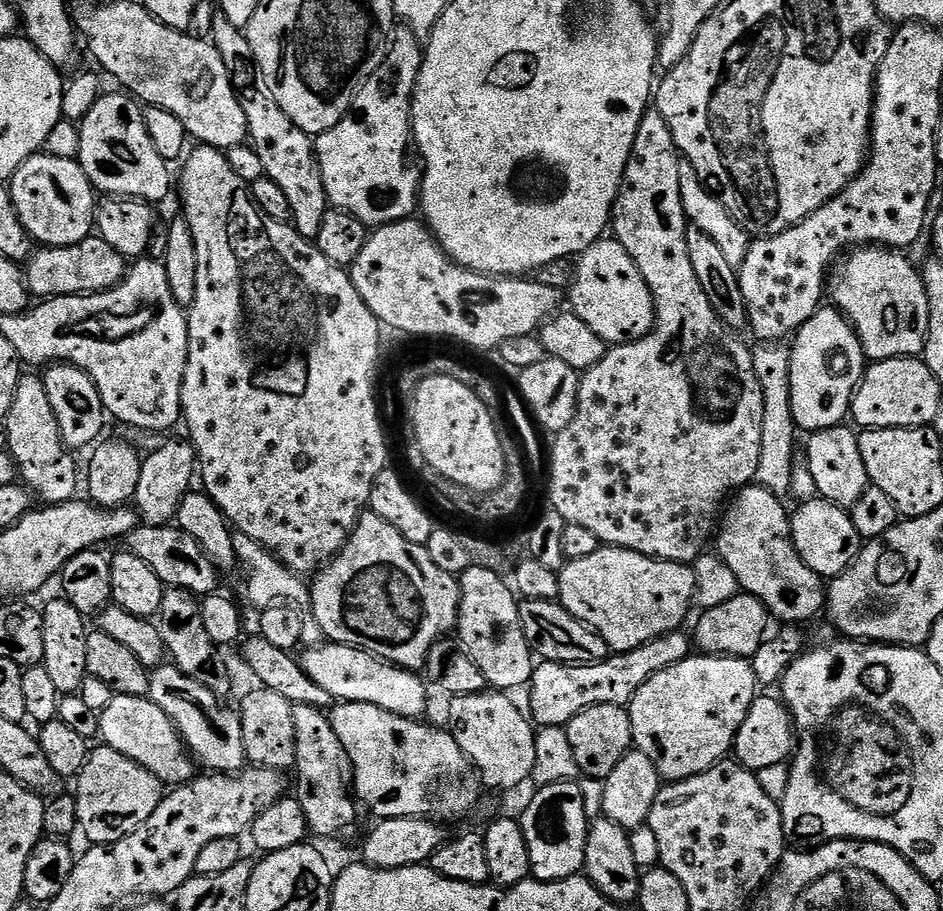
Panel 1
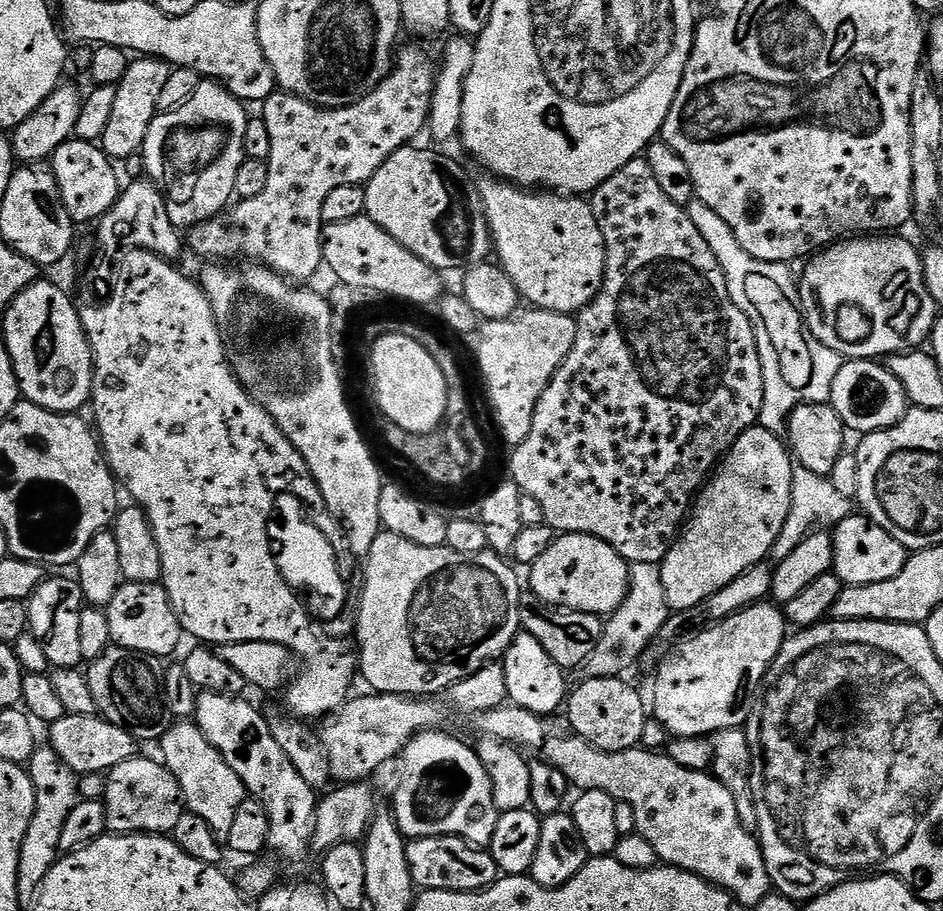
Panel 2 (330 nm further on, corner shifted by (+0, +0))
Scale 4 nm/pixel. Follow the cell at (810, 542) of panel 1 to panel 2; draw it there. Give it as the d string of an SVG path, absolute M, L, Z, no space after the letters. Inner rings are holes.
M863 514L850 515L835 525L831 537L834 574L845 585L886 582L902 570L910 555L909 549L904 548L898 538L886 534L882 526Z

